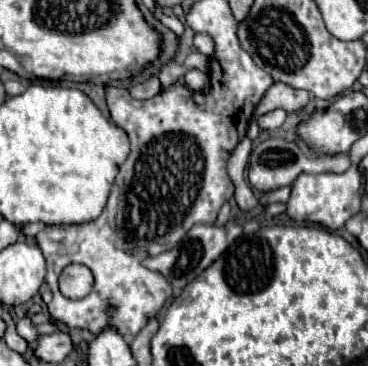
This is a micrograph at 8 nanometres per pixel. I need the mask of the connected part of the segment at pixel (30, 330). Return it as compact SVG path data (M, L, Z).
M23 317L19 323L17 323L17 331L23 339L27 339L29 343L37 343L39 335L37 335L37 327L35 323L29 319L29 317Z

